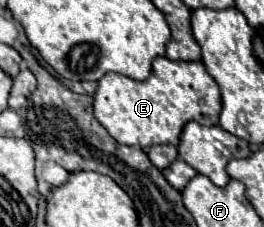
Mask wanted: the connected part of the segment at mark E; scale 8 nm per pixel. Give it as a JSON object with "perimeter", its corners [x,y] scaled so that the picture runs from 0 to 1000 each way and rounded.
{"perimeter":[[[595,247],[580,308],[549,352],[504,352],[436,317],[398,326],[367,361],[352,423],[352,502],[375,546],[451,626],[481,643],[557,652],[580,634],[678,634],[693,555],[723,529],[769,555],[830,546],[837,423],[822,361],[784,326],[769,273],[640,264]]]}

